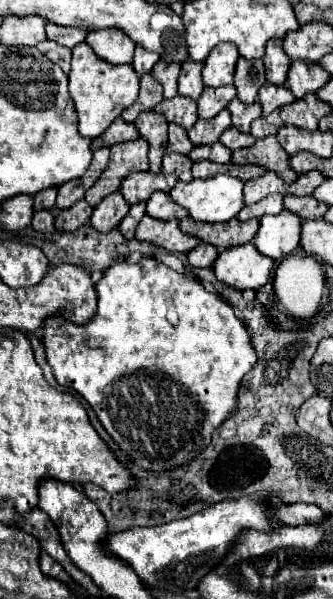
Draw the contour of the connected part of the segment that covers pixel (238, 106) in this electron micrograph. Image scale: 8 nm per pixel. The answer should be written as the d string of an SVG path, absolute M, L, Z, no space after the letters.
M234 98L228 106L230 114L232 114L232 126L244 134L250 132L250 124L252 120L256 120L258 116L262 116L262 108L258 102L254 104L242 104L238 98Z

